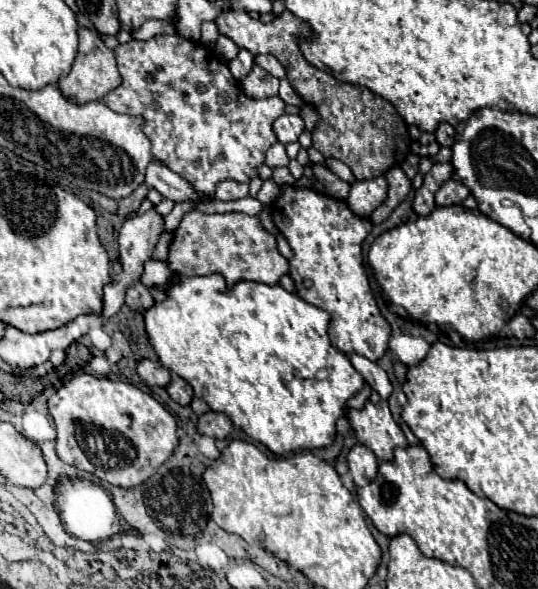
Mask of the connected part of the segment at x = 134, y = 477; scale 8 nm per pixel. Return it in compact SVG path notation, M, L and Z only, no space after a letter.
M75 375L67 385L55 391L49 399L49 413L57 427L57 455L63 463L89 471L99 479L115 487L137 487L155 475L157 467L165 463L177 447L177 423L169 411L165 411L151 395L133 387L131 383L111 381L95 375Z

